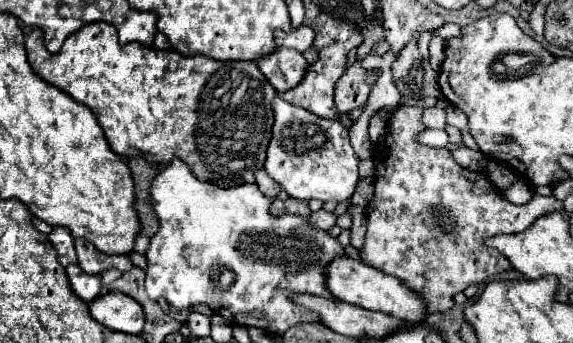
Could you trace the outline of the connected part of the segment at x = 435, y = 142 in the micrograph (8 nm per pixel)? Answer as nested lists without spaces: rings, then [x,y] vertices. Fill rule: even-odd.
[[[426,129],[420,139],[424,141],[424,145],[432,145],[432,147],[448,147],[450,143],[448,133],[442,129]]]

